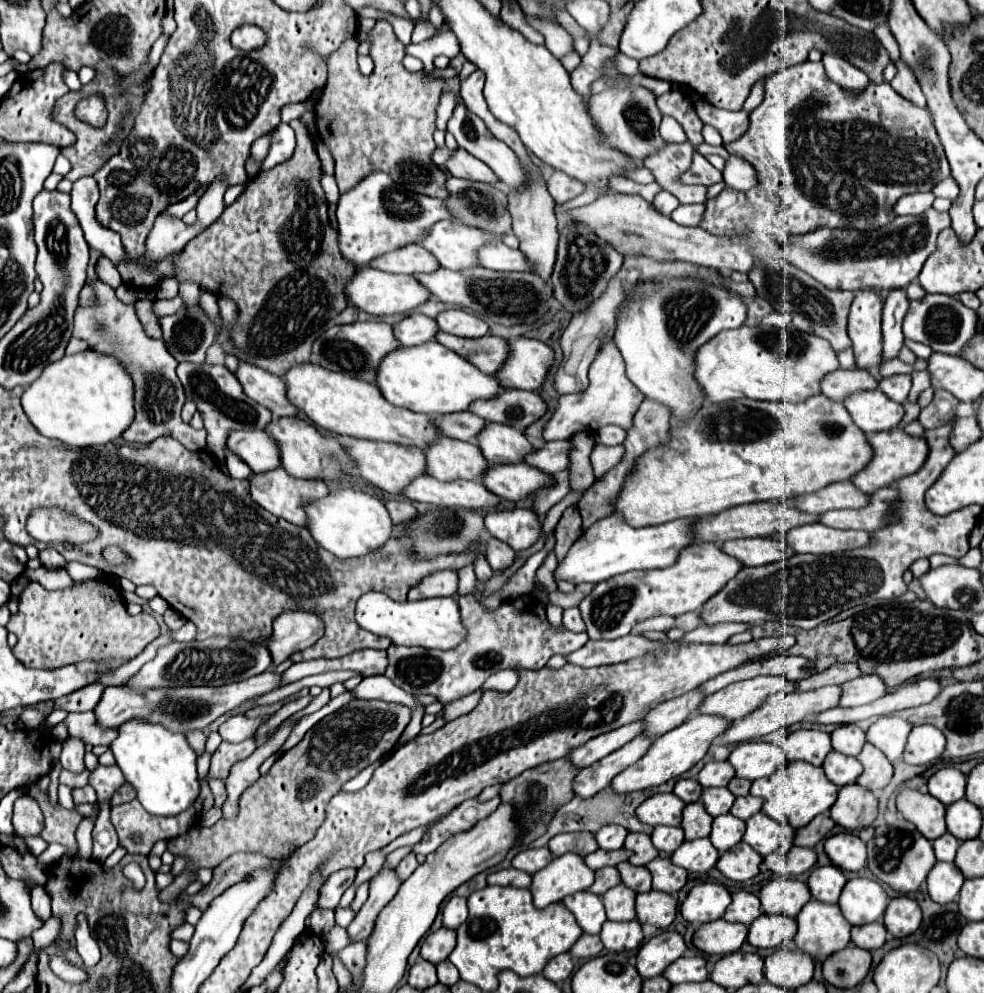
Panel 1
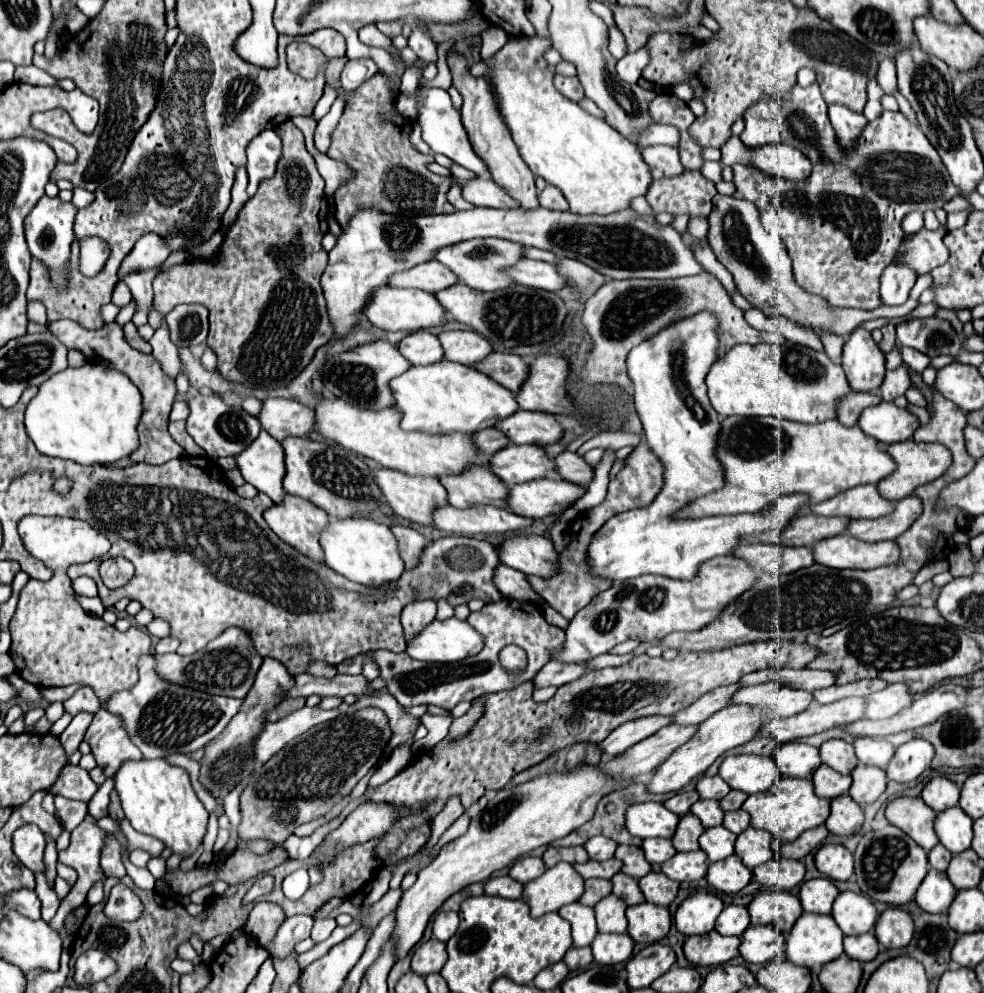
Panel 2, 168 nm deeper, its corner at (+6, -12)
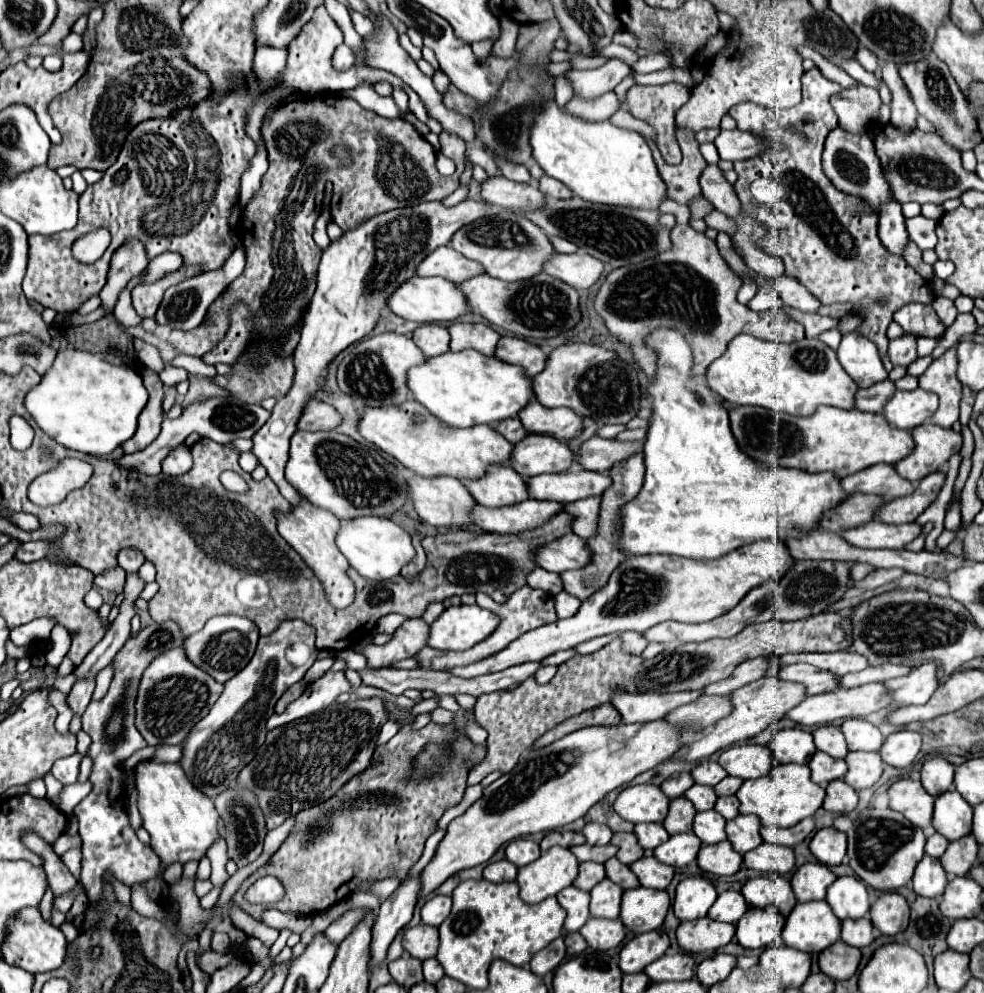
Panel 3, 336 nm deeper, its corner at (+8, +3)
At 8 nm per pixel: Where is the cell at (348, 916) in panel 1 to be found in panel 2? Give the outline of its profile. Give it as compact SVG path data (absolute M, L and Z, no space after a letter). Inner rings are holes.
M317 918L311 930L311 940L313 942L323 942L331 936L331 932L335 930L335 918Z

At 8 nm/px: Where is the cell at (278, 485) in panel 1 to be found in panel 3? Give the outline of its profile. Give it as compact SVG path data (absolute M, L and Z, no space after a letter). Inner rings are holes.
M301 497L299 505L291 507L289 511L279 511L277 509L275 517L277 517L279 533L285 537L285 541L299 555L303 555L303 559L307 561L307 565L311 565L311 569L315 569L315 575L319 579L323 579L323 587L327 589L329 601L335 607L341 607L341 609L347 607L347 605L351 605L351 601L355 597L355 585L353 585L353 581L345 573L347 567L349 567L349 561L343 557L343 553L335 545L335 533L339 529L339 519L331 511L313 505L305 497Z

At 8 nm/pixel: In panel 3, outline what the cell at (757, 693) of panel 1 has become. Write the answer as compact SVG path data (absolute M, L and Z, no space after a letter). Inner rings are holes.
M791 665L791 667L775 667L767 671L769 675L775 675L783 681L793 681L793 683L801 683L805 685L805 695L817 695L817 693L827 693L831 689L835 689L837 677L833 673L827 671L819 671L811 665Z

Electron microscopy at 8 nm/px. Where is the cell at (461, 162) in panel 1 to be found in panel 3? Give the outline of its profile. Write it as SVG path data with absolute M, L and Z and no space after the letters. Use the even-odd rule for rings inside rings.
M503 175L489 177L481 183L481 197L503 209L535 209L543 205L543 193L537 187L511 181Z

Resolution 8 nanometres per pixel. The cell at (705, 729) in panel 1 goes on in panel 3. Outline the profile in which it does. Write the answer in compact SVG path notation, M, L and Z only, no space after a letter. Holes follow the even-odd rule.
M761 677L753 683L747 683L743 685L741 689L733 691L729 695L729 701L733 705L731 713L725 715L723 719L719 719L711 729L707 729L701 739L693 739L691 743L683 745L675 755L673 759L675 761L699 761L699 759L707 759L709 755L713 755L715 751L719 749L727 749L731 747L733 743L737 741L745 741L749 737L755 737L757 733L761 733L769 723L781 719L789 709L793 709L795 705L799 705L799 701L805 699L805 693L803 693L803 685L795 685L795 683L789 683L789 681L781 681L777 677Z

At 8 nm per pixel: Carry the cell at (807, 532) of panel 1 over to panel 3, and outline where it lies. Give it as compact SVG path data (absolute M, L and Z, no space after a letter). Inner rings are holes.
M869 521L865 525L847 529L841 537L859 549L903 549L921 533L921 525L917 523L903 523L903 525L889 525L881 521Z

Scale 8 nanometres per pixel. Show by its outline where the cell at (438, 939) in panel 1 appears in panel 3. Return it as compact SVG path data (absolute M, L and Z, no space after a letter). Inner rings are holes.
M417 925L403 931L403 949L415 959L429 959L437 955L439 949L439 931L431 925Z

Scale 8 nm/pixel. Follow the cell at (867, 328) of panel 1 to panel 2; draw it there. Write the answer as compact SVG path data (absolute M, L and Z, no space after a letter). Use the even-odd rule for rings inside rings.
M855 330L843 346L843 370L855 392L879 390L885 376L885 356L867 330Z

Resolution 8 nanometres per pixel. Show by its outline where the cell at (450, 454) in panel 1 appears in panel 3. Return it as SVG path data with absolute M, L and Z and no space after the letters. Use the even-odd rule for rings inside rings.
M489 465L483 477L459 479L471 497L485 507L503 507L527 499L525 481L509 465Z

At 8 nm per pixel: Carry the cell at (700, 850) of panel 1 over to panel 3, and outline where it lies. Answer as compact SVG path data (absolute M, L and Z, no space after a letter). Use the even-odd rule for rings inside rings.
M679 833L669 837L669 841L661 843L653 853L655 857L673 867L685 867L697 859L697 853L701 849L701 841L693 833Z

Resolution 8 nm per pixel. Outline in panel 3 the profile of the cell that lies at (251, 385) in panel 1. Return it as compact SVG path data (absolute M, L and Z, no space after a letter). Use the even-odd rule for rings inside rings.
M309 399L307 405L303 407L297 429L303 429L303 431L331 431L339 423L341 423L341 417L331 405L323 403L323 401L317 401L317 399Z

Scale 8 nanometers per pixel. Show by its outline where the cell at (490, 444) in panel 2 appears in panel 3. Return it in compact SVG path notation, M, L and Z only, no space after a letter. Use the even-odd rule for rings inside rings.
M517 417L513 419L507 419L507 421L499 421L493 425L497 433L501 433L509 443L515 443L515 441L521 441L521 437L527 435L527 431L523 429L521 421Z

